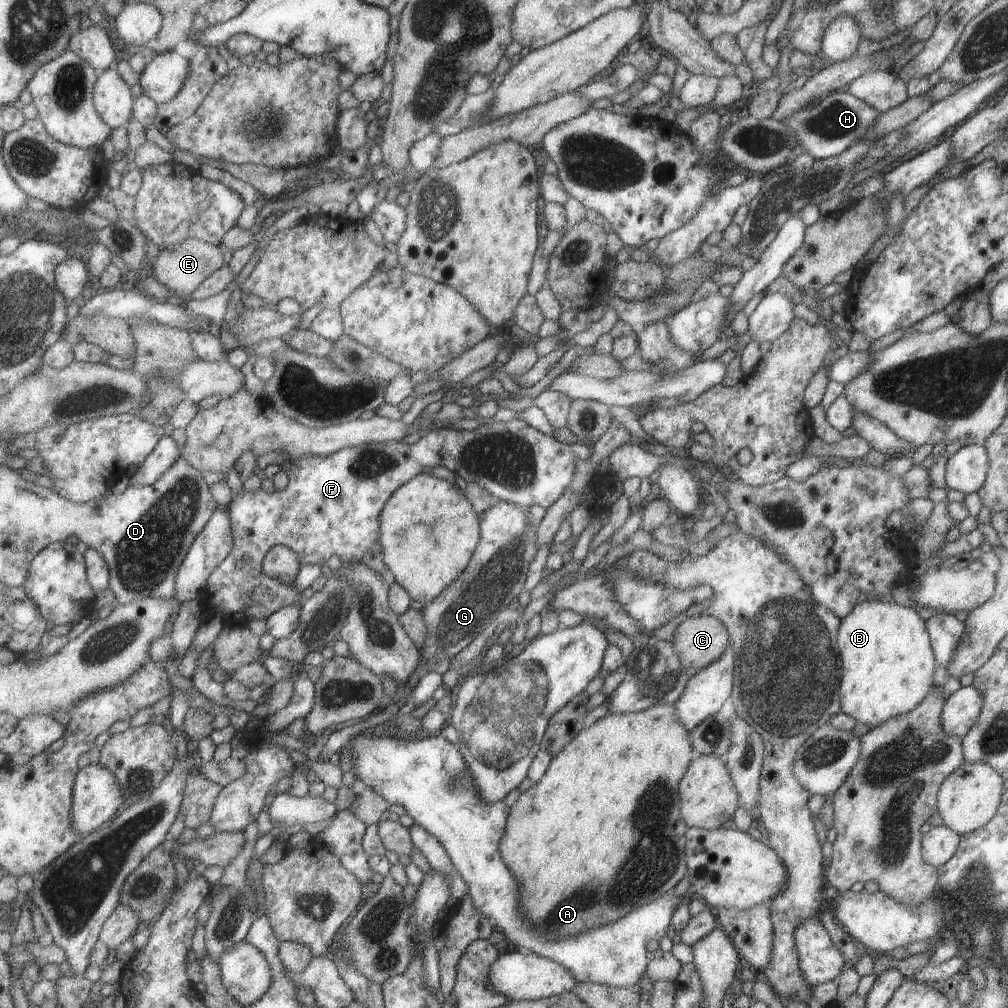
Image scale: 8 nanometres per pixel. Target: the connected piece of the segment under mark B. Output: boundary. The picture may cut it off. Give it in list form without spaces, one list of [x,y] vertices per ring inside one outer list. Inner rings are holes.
[[[877,600],[860,602],[844,619],[841,619],[836,643],[841,665],[838,696],[840,712],[849,715],[857,723],[873,728],[897,715],[905,714],[913,710],[934,685],[933,672],[937,666],[925,621],[917,615],[917,610],[894,602],[884,603]]]

